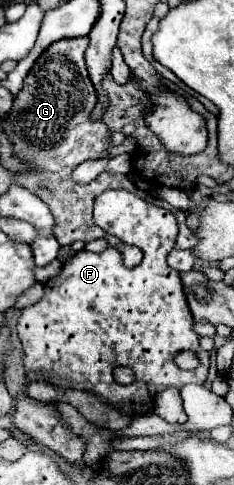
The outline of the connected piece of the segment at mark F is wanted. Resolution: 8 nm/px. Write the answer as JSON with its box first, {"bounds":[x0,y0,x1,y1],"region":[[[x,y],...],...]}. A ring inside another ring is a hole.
{"bounds":[18,191,210,415],"region":[[[104,191],[94,203],[94,211],[120,211],[120,241],[140,247],[144,259],[138,267],[126,269],[122,265],[120,251],[114,247],[108,247],[102,253],[78,251],[56,277],[44,283],[44,297],[36,305],[22,309],[18,321],[18,335],[24,347],[24,365],[26,369],[34,371],[42,369],[46,377],[56,385],[94,391],[108,403],[118,403],[128,413],[136,415],[148,409],[154,403],[156,393],[162,391],[166,385],[202,385],[208,375],[210,355],[200,349],[198,335],[192,331],[192,315],[184,299],[180,273],[170,269],[166,263],[166,255],[168,251],[172,251],[178,235],[176,217],[162,207],[146,203],[130,191]],[[180,351],[194,351],[200,359],[200,365],[194,371],[178,369],[174,365],[174,355]],[[116,365],[130,367],[134,371],[134,383],[118,385],[112,375],[112,369]]]}

